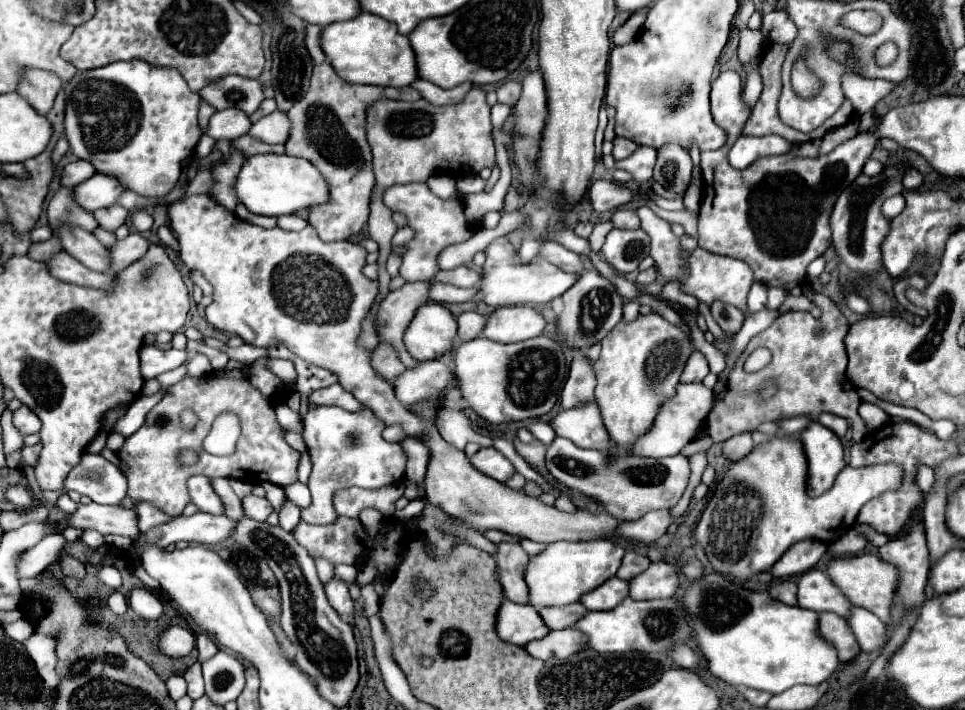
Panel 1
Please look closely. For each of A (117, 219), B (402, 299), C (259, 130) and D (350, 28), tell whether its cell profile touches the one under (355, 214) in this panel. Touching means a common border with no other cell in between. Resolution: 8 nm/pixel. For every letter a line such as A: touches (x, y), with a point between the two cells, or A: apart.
A: apart
B: apart
C: touches (289, 128)
D: touches (348, 81)

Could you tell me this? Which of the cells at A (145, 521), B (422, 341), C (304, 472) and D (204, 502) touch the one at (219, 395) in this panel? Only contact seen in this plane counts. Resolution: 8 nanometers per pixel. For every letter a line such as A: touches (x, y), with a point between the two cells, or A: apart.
A: touches (155, 507)
B: apart
C: touches (297, 467)
D: touches (189, 478)

